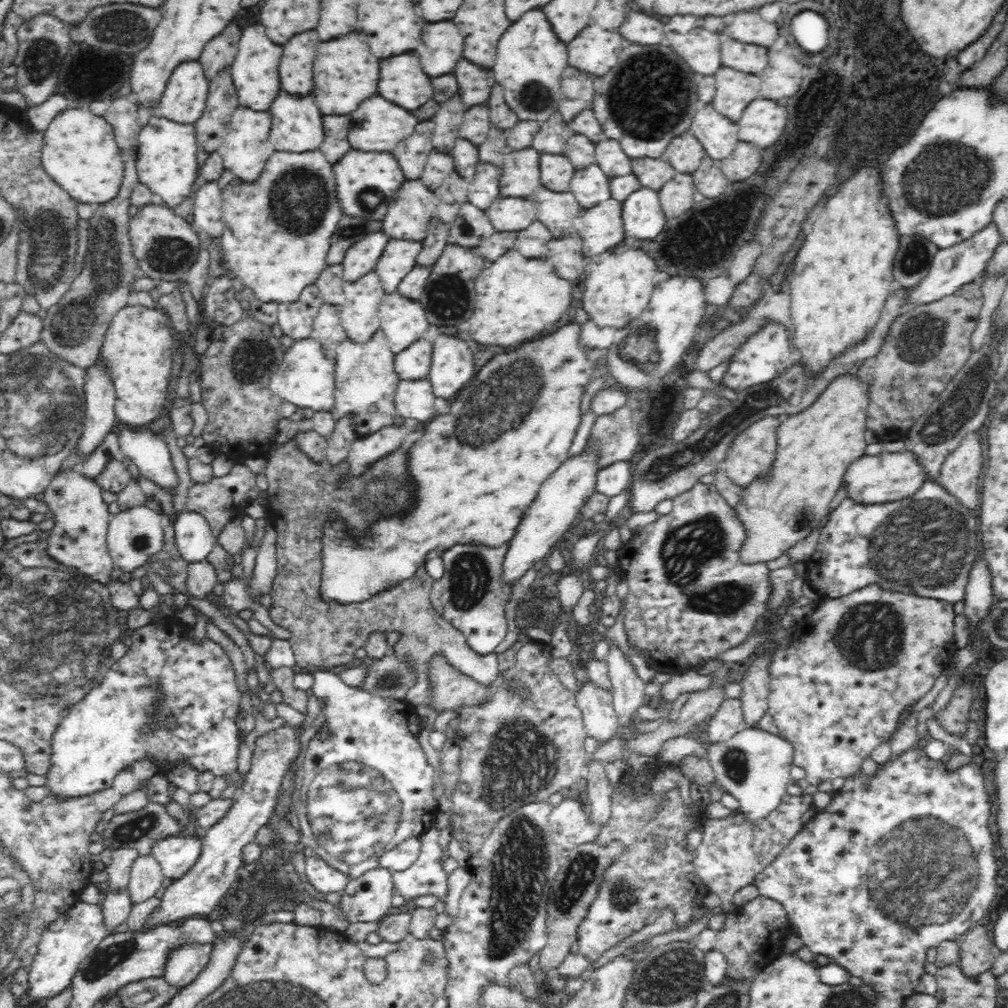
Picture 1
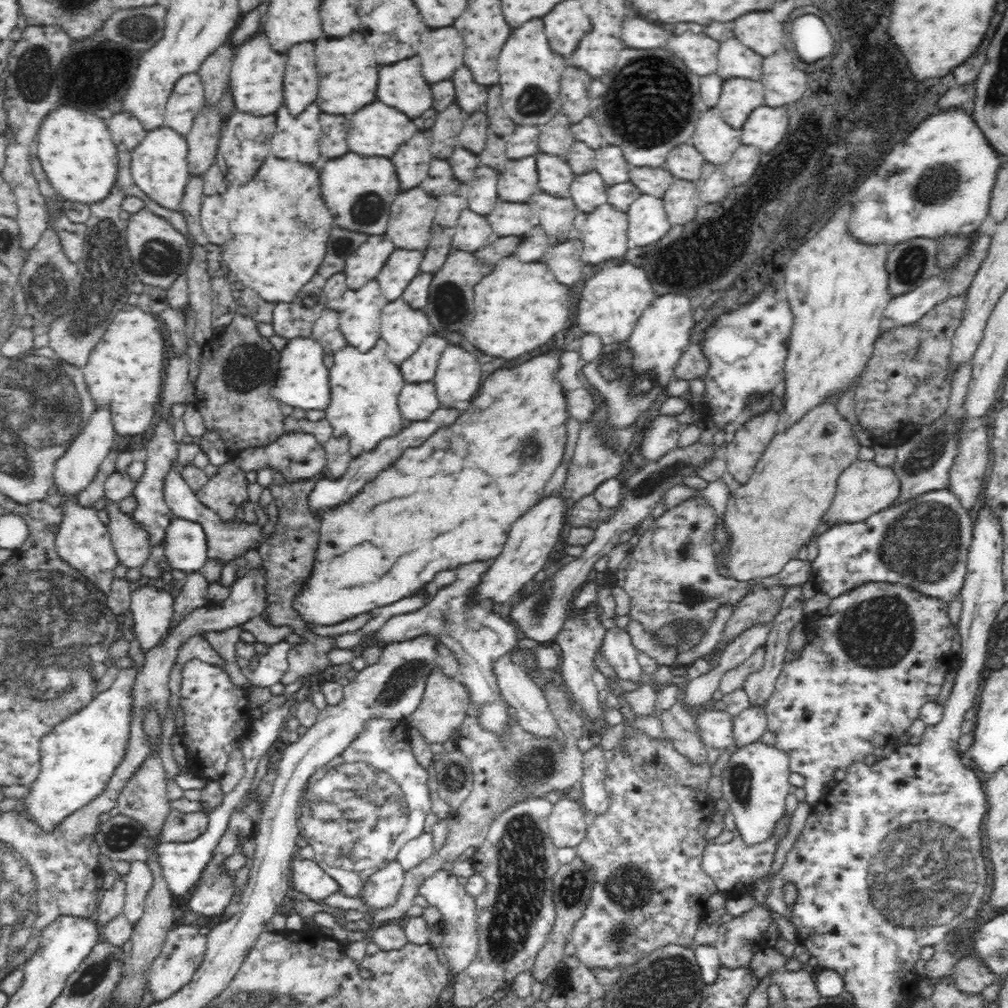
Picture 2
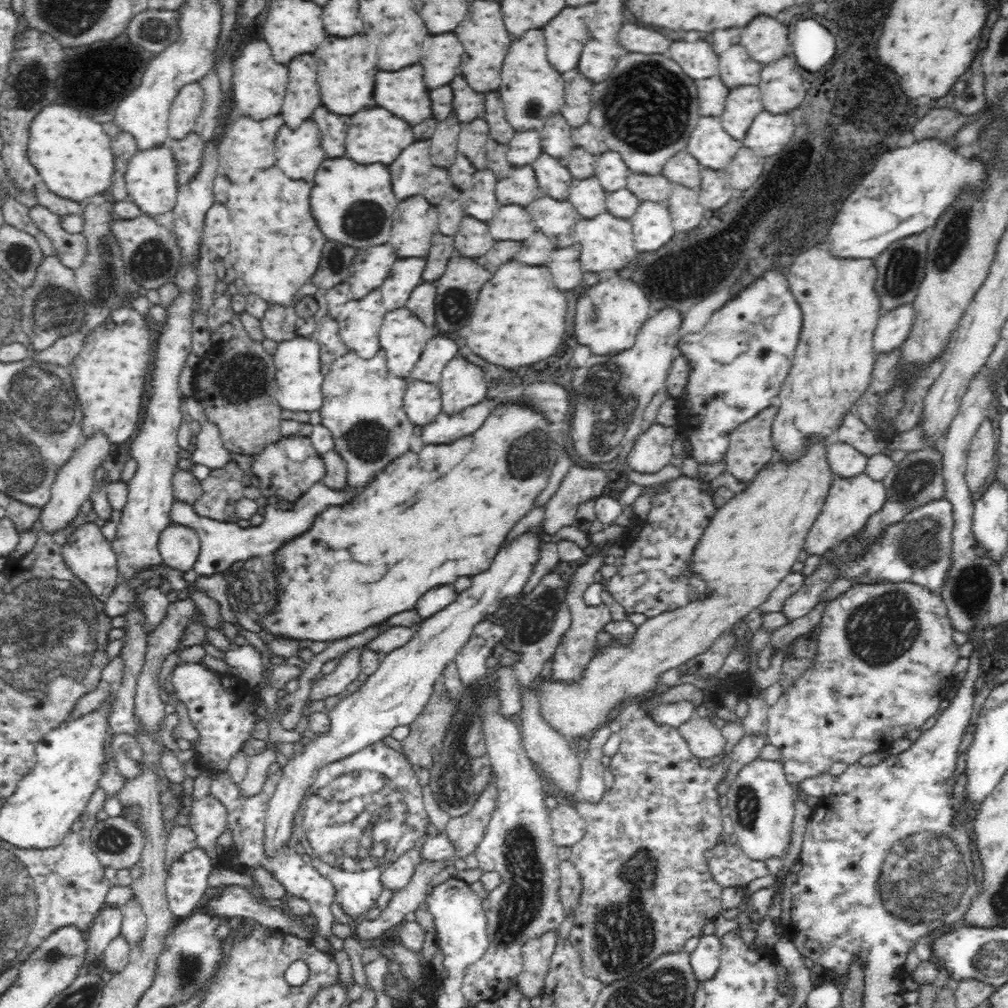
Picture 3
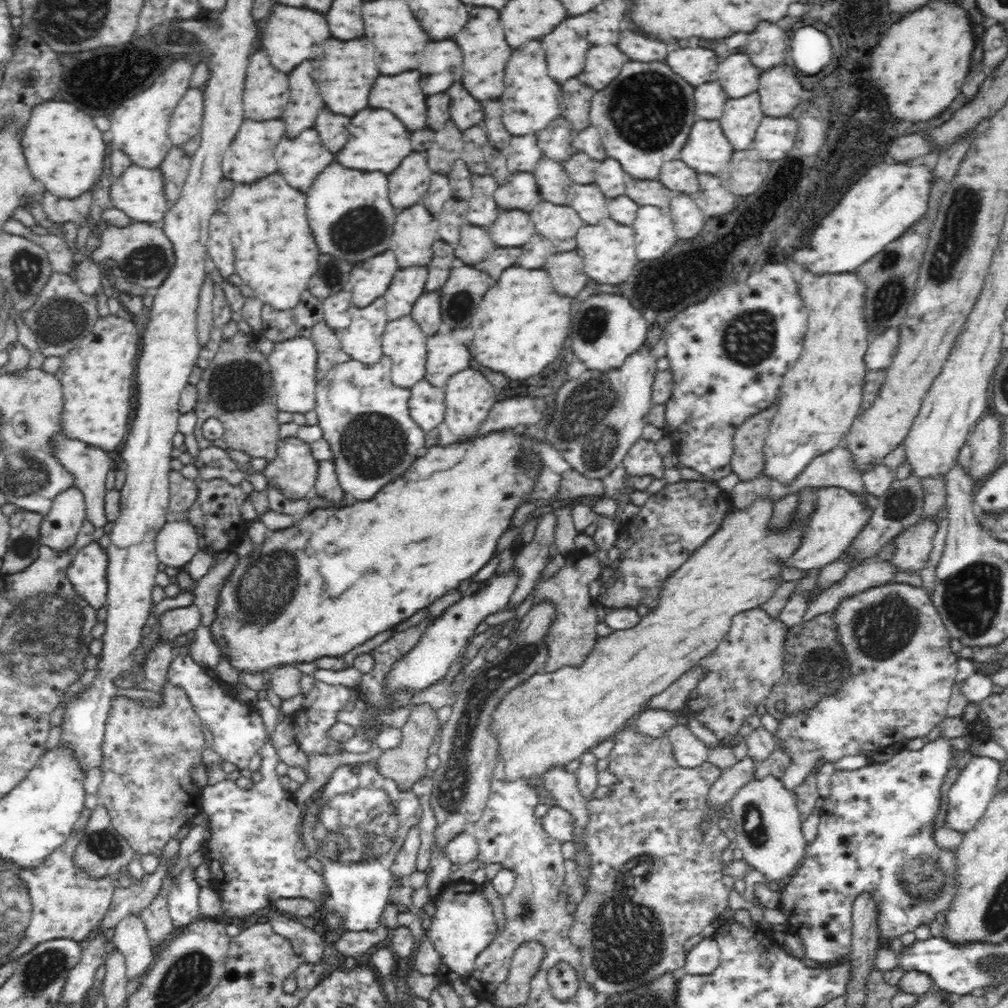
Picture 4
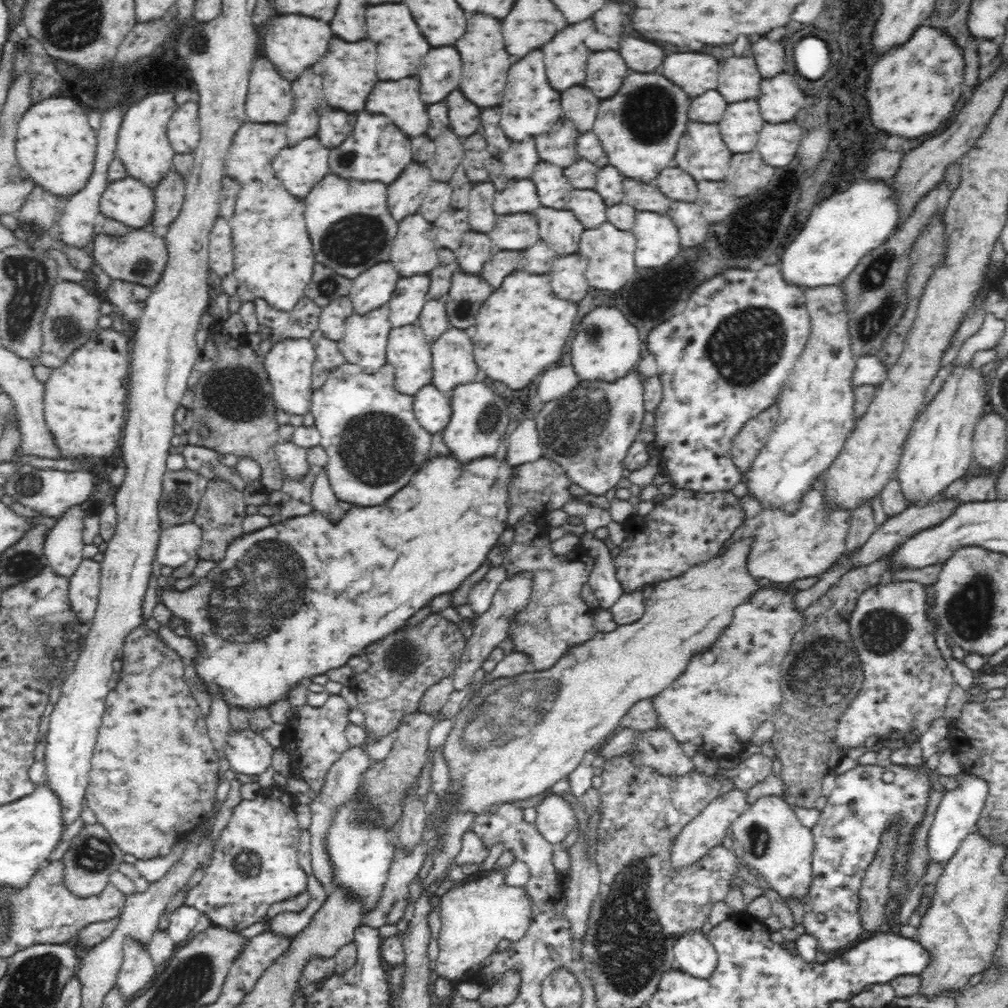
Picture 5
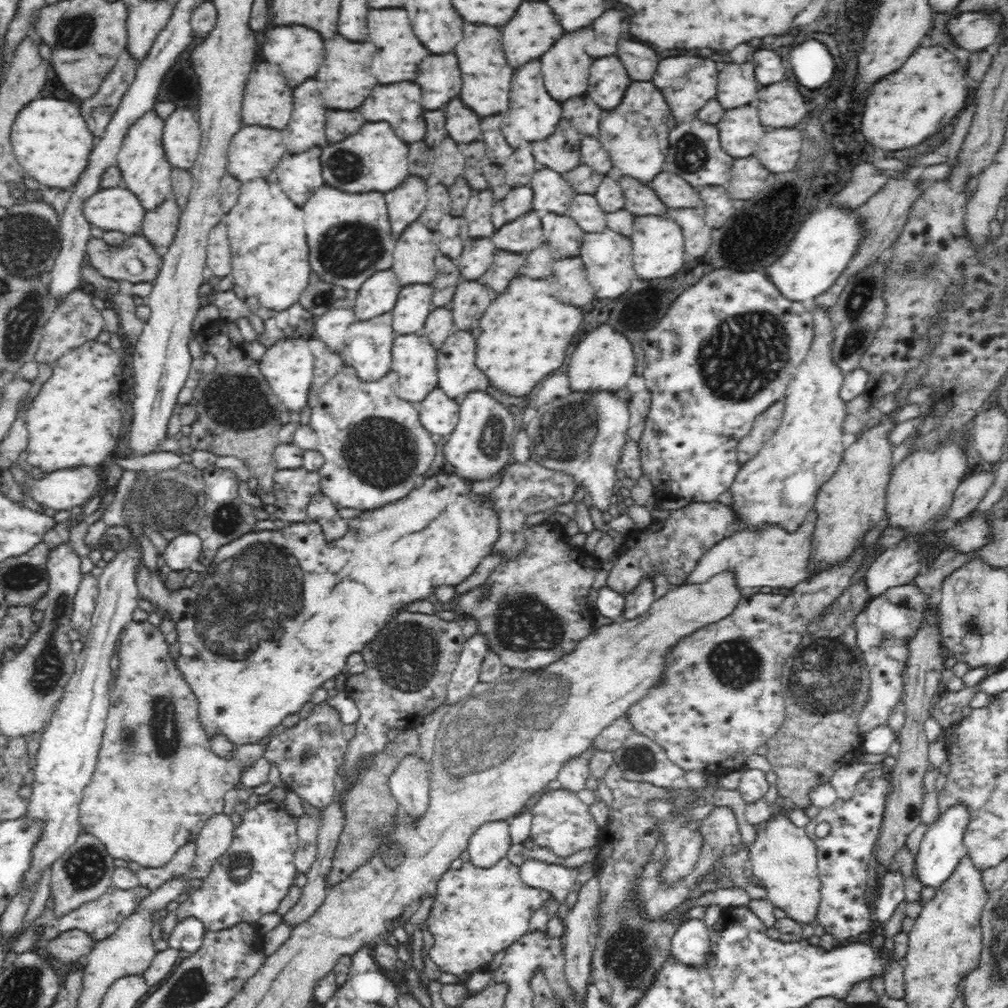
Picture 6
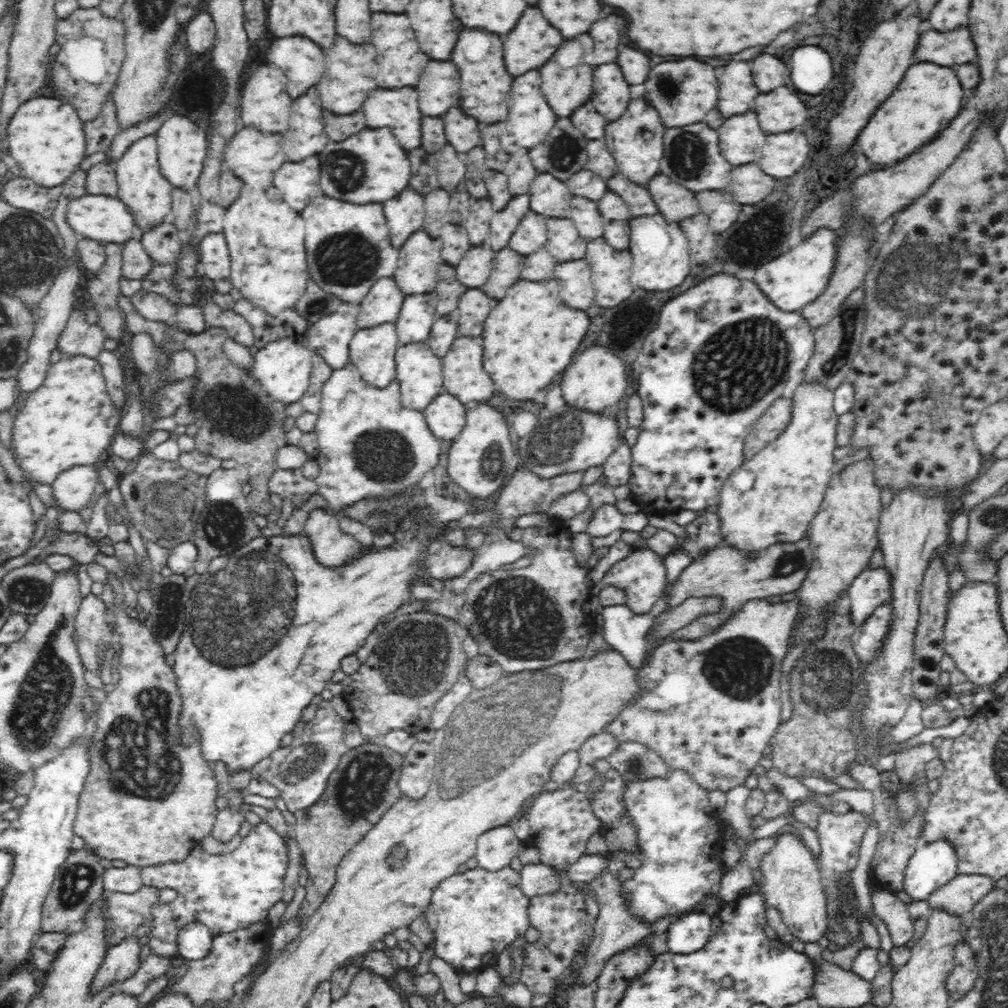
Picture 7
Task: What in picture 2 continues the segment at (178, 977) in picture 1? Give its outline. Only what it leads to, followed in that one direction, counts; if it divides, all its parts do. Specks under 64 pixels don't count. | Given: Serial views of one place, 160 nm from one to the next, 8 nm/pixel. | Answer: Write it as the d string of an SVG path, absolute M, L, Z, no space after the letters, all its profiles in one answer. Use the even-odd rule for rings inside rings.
M177 923L166 935L161 953L149 968L147 991L152 995L152 1004L162 1002L188 984L207 951L207 936L200 934L193 925Z

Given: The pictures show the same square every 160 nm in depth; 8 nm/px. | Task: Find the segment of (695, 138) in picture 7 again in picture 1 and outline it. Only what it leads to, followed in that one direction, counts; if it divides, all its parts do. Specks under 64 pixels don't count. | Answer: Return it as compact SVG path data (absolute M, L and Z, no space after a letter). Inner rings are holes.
M710 103L701 105L689 130L702 144L705 155L713 160L728 158L740 142L739 126L720 115Z

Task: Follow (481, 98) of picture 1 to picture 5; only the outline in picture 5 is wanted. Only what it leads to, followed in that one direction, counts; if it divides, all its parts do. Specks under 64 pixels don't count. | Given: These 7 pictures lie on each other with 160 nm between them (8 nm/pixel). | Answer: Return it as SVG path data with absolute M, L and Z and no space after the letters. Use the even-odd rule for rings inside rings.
M452 92L446 98L448 106L447 114L449 125L462 140L472 136L472 134L482 134L481 109L469 102L462 92Z

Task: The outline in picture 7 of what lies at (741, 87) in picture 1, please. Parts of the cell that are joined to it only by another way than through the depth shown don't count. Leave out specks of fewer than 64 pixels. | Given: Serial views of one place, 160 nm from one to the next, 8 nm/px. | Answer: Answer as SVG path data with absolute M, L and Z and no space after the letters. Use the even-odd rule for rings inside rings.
M754 112L728 118L717 133L721 156L733 167L760 158L768 135L761 129Z

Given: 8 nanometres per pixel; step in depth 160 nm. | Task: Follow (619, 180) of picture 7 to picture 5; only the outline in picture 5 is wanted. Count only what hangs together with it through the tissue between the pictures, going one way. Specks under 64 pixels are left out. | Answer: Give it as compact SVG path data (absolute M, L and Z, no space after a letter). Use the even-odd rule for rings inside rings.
M625 177L622 182L625 198L623 202L632 205L636 211L649 211L666 214L671 201L653 183L642 183Z

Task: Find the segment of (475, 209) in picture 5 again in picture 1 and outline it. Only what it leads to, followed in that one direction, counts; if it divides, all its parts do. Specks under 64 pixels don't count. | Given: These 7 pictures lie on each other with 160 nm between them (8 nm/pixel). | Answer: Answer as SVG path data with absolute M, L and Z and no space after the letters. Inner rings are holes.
M478 162L474 169L474 180L472 178L468 180L467 200L480 210L486 210L500 197L499 180L502 168Z

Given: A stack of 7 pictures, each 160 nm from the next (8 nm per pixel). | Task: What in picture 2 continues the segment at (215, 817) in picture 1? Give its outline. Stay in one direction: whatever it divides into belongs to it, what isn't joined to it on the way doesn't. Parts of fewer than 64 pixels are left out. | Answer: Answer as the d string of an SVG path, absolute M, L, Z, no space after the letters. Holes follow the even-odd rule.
M172 809L164 821L161 842L184 844L196 840L205 832L208 818L208 815L204 815L200 811L183 814Z

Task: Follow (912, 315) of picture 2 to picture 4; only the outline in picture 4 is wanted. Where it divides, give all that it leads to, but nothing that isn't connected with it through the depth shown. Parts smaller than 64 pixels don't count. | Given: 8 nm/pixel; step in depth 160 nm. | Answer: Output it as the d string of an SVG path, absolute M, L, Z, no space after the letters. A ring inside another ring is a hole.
M899 327L889 328L888 331L871 338L863 357L867 373L888 371L898 350L898 342Z

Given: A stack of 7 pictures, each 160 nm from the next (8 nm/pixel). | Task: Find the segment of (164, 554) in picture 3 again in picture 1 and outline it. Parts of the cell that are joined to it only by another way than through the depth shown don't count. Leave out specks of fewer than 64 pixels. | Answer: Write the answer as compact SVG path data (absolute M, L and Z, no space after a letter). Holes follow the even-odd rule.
M185 510L175 518L173 529L176 546L186 562L207 561L217 541L204 516Z

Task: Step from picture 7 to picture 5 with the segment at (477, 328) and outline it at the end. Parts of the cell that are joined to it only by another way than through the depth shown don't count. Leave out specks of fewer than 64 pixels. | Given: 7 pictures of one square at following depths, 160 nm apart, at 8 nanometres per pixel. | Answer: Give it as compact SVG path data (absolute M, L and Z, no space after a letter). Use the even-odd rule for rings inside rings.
M454 273L450 290L444 296L449 324L456 328L474 326L478 308L494 288L480 274Z

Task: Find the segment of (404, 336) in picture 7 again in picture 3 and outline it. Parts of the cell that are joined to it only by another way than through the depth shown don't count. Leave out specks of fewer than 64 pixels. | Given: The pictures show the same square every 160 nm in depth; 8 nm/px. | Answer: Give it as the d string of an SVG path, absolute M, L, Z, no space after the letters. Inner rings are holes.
M422 257L399 258L391 266L380 292L387 312L406 307L413 290L423 282L426 261Z

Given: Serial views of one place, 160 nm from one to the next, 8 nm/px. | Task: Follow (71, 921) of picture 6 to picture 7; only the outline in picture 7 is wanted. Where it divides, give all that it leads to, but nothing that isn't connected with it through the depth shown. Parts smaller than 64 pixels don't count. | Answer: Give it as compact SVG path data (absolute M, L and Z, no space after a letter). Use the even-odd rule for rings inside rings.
M142 885L140 890L128 893L103 891L107 909L106 940L111 944L120 944L125 938L137 939L149 936L154 928L151 910L161 904L160 889Z

